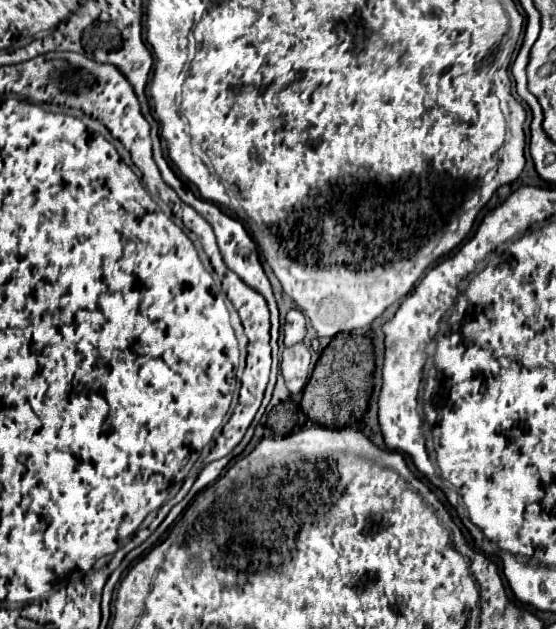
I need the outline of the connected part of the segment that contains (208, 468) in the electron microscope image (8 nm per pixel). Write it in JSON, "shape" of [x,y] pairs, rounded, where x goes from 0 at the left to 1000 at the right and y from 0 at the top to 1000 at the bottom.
{"shape":[[[424,719],[421,722],[414,722],[414,725],[406,725],[406,728],[396,728],[396,731],[388,731],[388,734],[378,734],[378,738],[371,738],[367,741],[367,747],[360,750],[360,757],[353,760],[353,776],[345,776],[342,782],[360,782],[360,779],[367,779],[371,773],[378,773],[381,766],[388,766],[392,760],[396,760],[396,754],[399,754],[399,747],[410,741],[410,734],[417,731],[424,725]]]}

